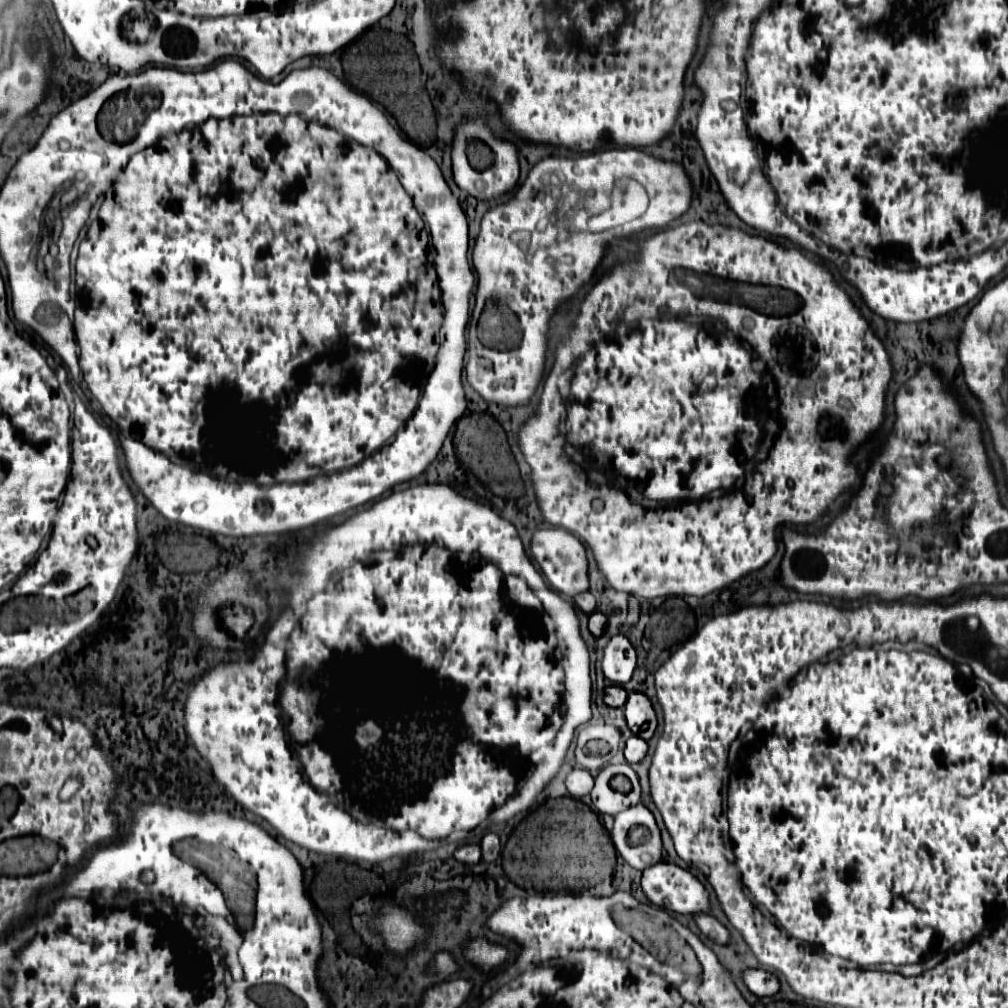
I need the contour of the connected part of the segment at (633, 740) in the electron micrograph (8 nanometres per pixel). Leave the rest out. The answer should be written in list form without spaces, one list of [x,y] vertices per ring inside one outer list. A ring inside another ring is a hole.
[[[631,736],[627,740],[627,746],[625,746],[625,758],[627,762],[635,764],[635,762],[641,762],[647,754],[647,742],[639,740],[639,736]]]

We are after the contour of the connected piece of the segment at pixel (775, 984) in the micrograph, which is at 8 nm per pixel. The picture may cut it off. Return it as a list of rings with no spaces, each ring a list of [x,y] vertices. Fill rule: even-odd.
[[[747,970],[743,974],[747,988],[755,994],[755,996],[773,996],[779,992],[779,980],[773,972],[769,970]]]

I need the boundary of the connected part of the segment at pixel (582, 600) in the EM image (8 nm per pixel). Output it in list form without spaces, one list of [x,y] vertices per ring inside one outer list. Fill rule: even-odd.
[[[581,592],[575,596],[575,604],[585,612],[585,614],[593,614],[595,612],[595,598],[591,592]]]

